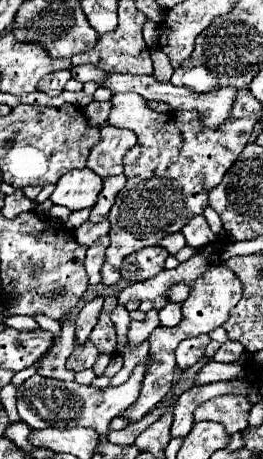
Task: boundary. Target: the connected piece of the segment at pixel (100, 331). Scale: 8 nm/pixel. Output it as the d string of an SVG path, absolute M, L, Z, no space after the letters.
M105 298L105 306L101 310L101 316L99 316L99 322L97 326L93 328L89 340L97 346L99 354L109 354L113 356L115 354L115 346L117 346L117 334L115 334L115 326L109 318L111 310L115 308L117 304L117 298Z

